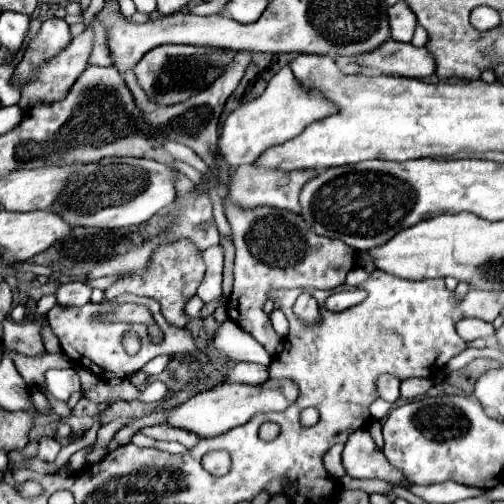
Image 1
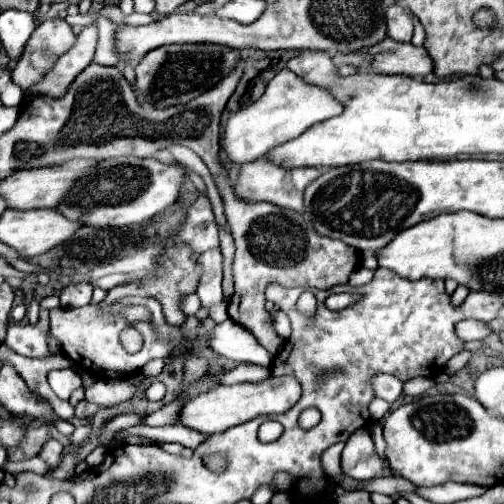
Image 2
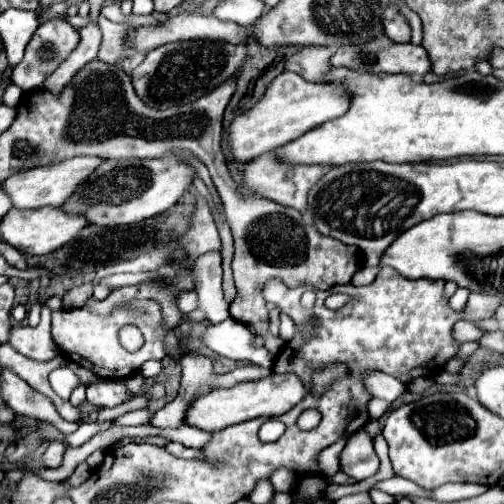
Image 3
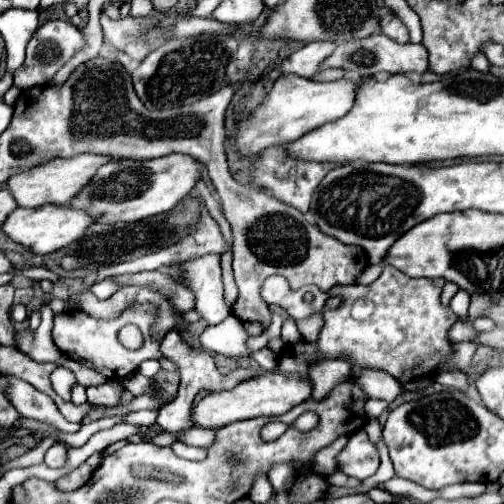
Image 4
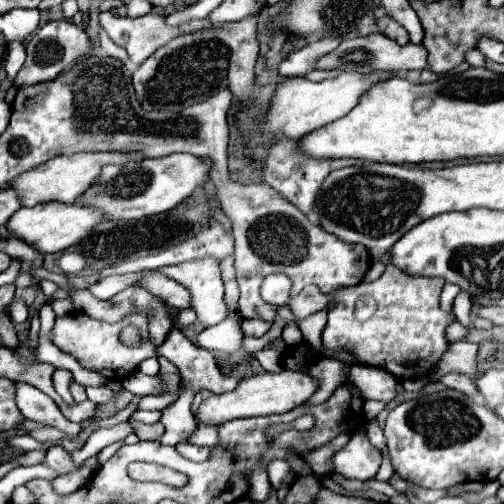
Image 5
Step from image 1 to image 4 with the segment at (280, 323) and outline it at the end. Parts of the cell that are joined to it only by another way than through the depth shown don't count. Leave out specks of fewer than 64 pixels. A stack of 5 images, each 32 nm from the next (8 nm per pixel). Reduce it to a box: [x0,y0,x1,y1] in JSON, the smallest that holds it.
[282,318,302,344]

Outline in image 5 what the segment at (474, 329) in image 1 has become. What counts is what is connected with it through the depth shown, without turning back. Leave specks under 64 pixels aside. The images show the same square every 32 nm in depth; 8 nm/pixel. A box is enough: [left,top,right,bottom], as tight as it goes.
[446,320,468,342]

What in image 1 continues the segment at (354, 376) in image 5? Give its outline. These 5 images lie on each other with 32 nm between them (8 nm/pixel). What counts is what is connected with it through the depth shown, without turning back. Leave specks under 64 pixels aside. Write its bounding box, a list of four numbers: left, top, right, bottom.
[376,374,400,402]

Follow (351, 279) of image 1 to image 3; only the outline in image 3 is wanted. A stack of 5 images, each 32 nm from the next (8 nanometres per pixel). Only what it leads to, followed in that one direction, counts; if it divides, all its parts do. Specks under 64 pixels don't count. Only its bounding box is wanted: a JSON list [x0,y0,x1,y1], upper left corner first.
[352,266,380,286]

